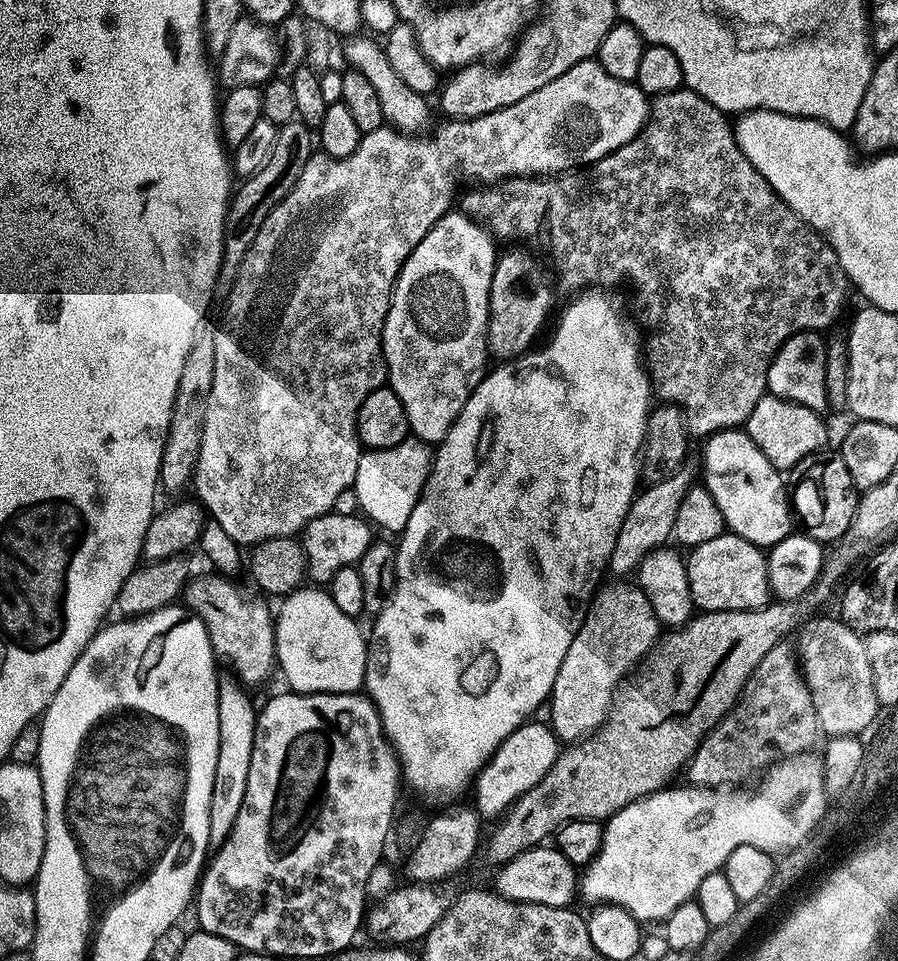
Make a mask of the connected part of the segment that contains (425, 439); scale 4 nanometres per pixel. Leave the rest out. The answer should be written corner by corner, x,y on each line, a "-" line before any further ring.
444,216
428,231
426,238
414,246
392,288
384,323
384,361
388,367
386,384
402,402
409,433
426,445
439,445
446,438
462,406
466,406
470,394
486,375
484,363
490,360
488,299
498,259
495,246
488,231
469,216

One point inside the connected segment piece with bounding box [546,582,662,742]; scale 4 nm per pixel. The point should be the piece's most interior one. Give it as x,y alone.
619,630

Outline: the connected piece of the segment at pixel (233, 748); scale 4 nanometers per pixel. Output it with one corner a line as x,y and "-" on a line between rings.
235,679
220,684
218,694
218,766
214,770
214,790
210,790
210,838
209,845
226,842
238,810
242,810
242,798
246,798
246,774
250,774
250,754
254,754
257,709
252,709
248,696

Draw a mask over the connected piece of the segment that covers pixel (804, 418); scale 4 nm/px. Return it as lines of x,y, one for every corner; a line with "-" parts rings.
766,394
750,410
750,418
746,425
749,438
766,454
768,461
775,468
787,470
793,468
802,458
821,451
828,440
828,428
824,425
825,417
821,413
810,410
806,406
798,406
794,402
786,402
782,398

